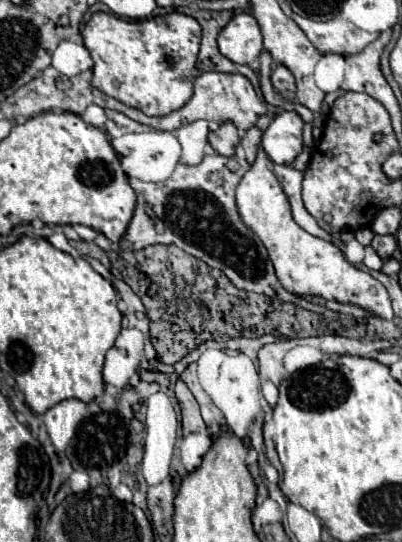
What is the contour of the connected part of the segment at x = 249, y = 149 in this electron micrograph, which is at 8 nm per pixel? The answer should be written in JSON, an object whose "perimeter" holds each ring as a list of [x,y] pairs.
{"perimeter":[[[251,127],[251,129],[243,135],[243,139],[241,139],[241,147],[243,147],[245,159],[247,159],[249,163],[253,163],[255,157],[257,157],[259,143],[261,143],[261,135],[263,135],[263,133],[261,133],[257,127]]]}

